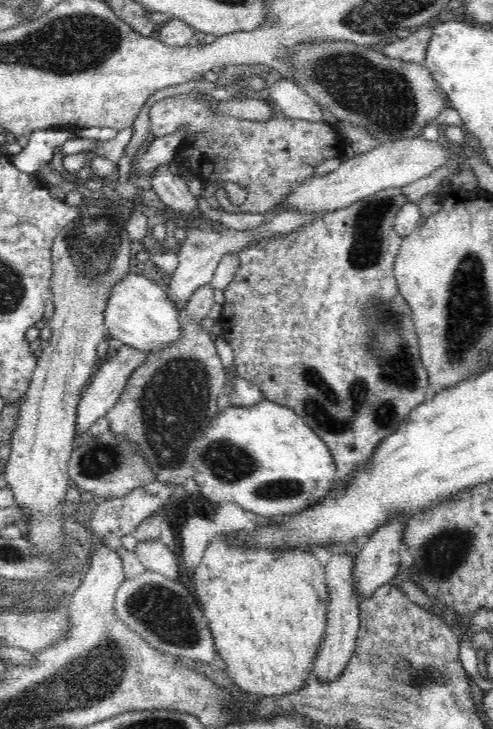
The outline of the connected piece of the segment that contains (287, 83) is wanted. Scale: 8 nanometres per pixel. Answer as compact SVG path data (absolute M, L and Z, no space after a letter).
M273 76L265 86L268 99L272 100L290 120L307 120L310 122L324 121L323 110L310 96L306 95L292 79Z

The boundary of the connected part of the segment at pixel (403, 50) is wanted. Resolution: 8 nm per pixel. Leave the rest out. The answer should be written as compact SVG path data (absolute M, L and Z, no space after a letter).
M435 20L413 29L412 34L405 39L393 39L380 46L386 59L399 59L406 63L424 64L427 46L432 36Z

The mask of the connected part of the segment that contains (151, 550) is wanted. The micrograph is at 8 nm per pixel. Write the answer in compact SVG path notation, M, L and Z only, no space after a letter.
M146 540L138 542L135 553L139 561L148 571L158 572L168 579L177 580L178 560L170 546L164 544L162 540Z

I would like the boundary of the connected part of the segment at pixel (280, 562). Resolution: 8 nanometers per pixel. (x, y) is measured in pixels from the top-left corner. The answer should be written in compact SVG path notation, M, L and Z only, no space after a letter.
M230 532L230 534L222 534L218 538L214 538L208 546L208 550L204 552L198 568L194 568L194 576L191 577L194 583L194 594L199 607L204 611L207 618L207 623L211 633L213 634L213 641L216 647L216 652L219 657L226 663L224 670L229 680L236 684L245 694L251 694L251 696L286 696L290 692L296 692L300 690L302 686L306 686L306 678L308 674L313 670L314 660L318 656L318 650L322 646L322 640L324 640L324 628L326 628L326 612L328 612L328 585L325 577L325 567L320 564L317 558L317 552L307 552L307 550L275 550L275 548L247 548L247 546L237 546L231 544L232 538L234 538L236 532Z

